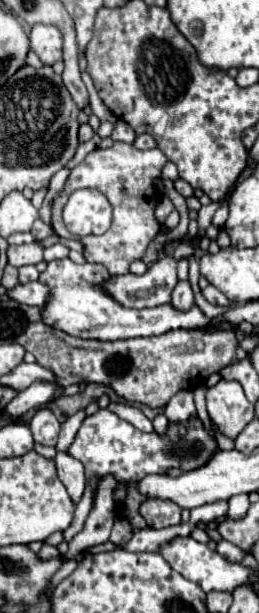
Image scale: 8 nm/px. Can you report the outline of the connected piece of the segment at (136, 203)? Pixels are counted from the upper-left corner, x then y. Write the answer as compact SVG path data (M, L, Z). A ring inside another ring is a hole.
M114 143L110 149L94 149L86 155L82 163L78 163L62 191L54 199L54 213L52 213L52 227L58 237L76 239L62 221L62 209L68 201L68 195L72 195L76 189L92 187L102 191L114 209L114 221L112 227L104 235L88 235L80 241L84 243L84 257L90 263L102 263L108 267L112 275L126 275L128 267L134 259L140 259L148 247L148 243L158 235L160 223L154 219L154 207L156 207L156 187L154 179L160 177L160 169L168 159L160 149L148 149L140 151L132 147L130 143Z

